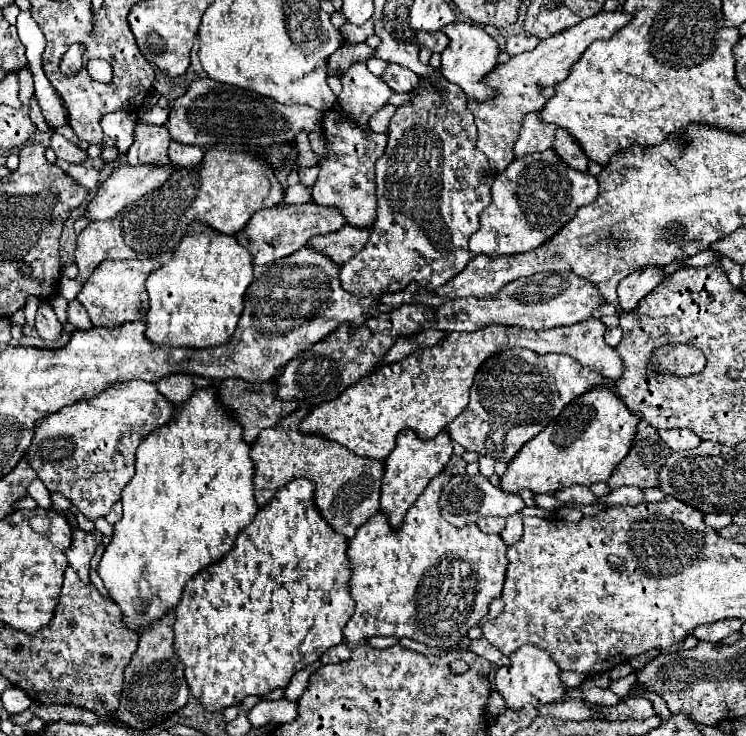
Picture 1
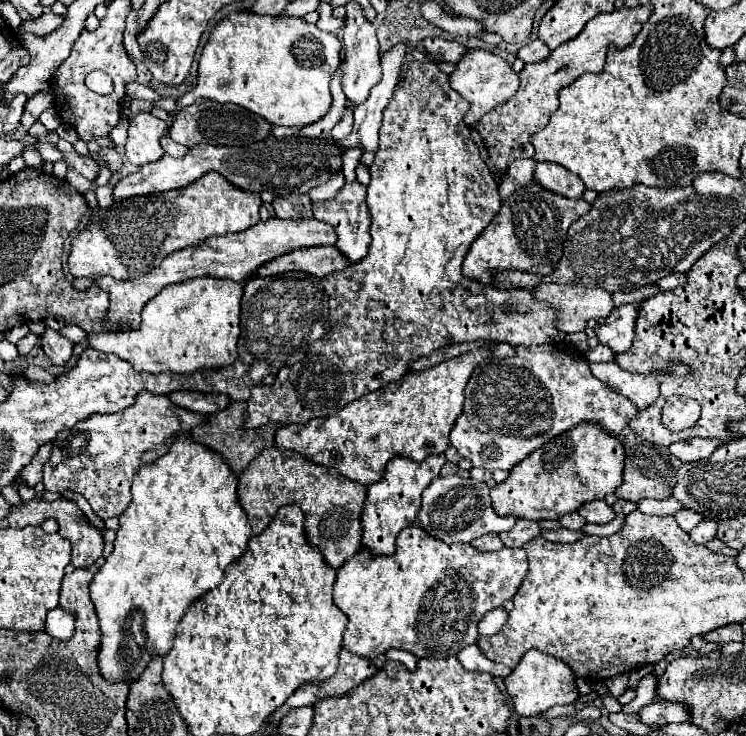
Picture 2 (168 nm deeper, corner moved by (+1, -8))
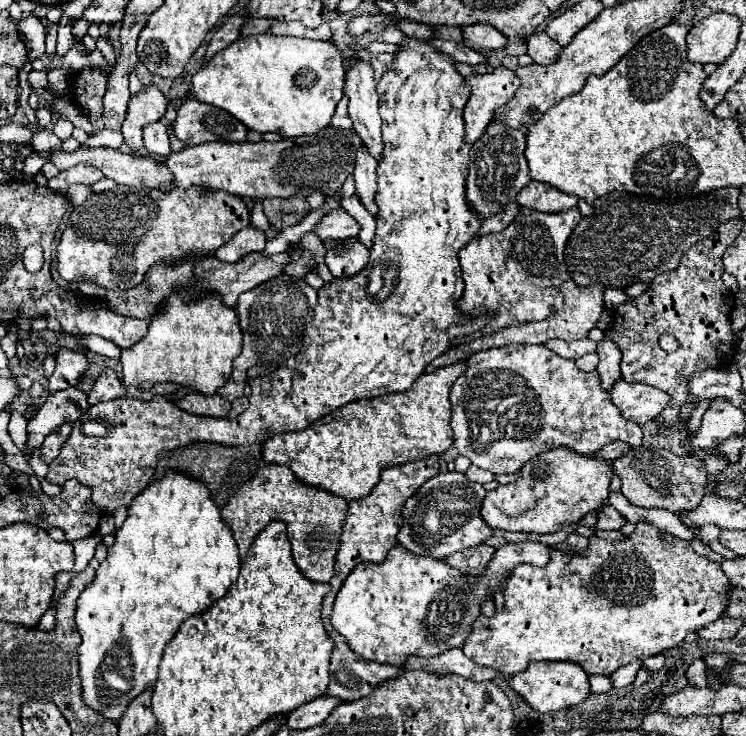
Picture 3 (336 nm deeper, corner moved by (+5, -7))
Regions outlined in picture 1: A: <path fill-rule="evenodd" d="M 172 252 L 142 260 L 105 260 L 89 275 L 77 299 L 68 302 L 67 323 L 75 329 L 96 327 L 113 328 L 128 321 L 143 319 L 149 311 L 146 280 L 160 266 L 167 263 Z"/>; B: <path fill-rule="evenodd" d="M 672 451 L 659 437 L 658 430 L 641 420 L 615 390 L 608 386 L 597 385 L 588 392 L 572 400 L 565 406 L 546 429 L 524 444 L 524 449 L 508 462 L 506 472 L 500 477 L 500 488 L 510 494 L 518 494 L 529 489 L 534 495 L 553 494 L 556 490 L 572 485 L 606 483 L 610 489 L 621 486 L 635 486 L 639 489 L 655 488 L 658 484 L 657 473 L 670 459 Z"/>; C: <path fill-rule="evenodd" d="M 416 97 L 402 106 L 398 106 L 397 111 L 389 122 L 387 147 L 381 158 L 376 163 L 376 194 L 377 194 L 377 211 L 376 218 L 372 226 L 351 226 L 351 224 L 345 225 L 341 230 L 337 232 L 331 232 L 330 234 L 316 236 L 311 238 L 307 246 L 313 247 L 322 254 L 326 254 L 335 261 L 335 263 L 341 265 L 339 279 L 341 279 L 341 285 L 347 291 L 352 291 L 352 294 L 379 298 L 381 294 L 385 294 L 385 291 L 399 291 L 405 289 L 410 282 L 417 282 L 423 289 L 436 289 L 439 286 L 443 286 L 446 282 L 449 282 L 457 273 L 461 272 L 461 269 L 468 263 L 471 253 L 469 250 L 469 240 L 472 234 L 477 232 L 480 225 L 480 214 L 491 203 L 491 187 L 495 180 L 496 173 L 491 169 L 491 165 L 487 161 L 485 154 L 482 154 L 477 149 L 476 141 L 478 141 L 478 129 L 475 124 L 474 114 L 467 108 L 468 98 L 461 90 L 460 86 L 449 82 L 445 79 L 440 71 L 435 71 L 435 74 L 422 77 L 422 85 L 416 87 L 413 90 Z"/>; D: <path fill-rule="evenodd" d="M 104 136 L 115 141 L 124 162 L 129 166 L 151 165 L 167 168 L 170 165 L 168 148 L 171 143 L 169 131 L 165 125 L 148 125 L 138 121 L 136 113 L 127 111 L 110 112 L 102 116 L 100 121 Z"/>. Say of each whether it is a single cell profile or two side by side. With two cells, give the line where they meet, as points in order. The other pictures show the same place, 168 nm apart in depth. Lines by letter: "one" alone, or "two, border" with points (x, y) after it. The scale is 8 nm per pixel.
A: two, border (75, 299), (84, 308), (93, 325)
B: two, border (641, 420), (637, 424), (633, 442), (628, 452), (614, 466), (606, 482)
C: two, border (372, 226), (368, 239), (360, 252), (341, 265)
D: two, border (138, 121), (133, 128), (133, 141), (124, 156)

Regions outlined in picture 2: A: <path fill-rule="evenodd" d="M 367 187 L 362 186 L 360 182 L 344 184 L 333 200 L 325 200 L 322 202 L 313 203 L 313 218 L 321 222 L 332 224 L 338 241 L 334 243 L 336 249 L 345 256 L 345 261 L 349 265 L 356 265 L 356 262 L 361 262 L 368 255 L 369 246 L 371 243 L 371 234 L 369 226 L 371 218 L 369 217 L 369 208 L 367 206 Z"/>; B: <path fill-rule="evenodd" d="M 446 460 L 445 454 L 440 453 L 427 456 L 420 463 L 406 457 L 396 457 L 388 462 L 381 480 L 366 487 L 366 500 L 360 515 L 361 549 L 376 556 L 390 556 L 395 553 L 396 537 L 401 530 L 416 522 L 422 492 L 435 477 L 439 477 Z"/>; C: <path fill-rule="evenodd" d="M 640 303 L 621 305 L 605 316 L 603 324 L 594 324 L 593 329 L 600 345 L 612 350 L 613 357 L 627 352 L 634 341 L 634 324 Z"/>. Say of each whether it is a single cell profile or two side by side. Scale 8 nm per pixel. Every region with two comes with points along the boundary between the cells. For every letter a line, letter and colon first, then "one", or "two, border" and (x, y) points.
A: one
B: one
C: one

